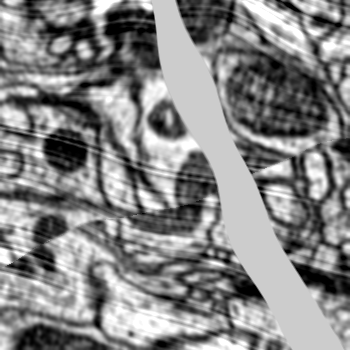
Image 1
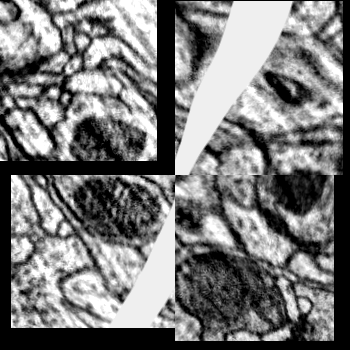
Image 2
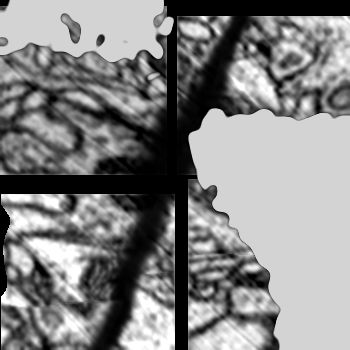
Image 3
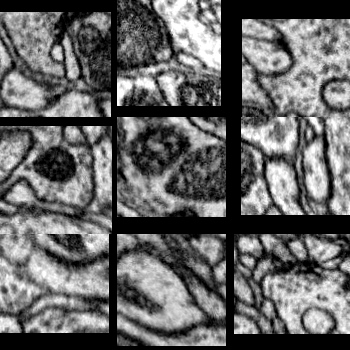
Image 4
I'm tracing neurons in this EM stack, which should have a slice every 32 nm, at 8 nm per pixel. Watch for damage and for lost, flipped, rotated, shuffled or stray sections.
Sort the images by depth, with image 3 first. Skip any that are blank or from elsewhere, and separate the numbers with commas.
3, 1, 2, 4

